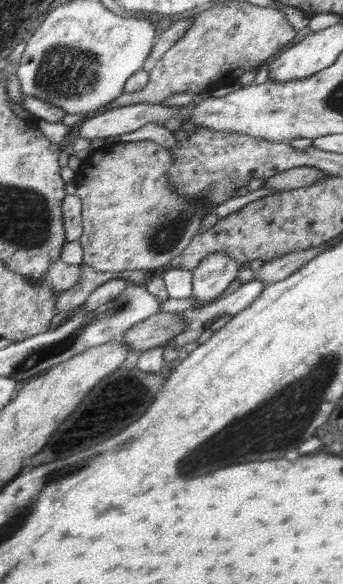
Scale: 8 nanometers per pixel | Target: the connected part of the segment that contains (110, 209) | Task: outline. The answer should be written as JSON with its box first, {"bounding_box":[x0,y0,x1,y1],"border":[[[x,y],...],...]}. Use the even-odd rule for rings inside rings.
{"bounding_box":[74,141,206,275],"border":[[[155,141],[120,142],[95,149],[74,176],[78,188],[75,195],[84,200],[84,237],[79,239],[82,261],[95,271],[146,271],[149,275],[156,269],[165,268],[174,257],[189,245],[198,234],[206,211],[203,203],[191,203],[188,197],[179,197],[176,189],[166,178],[166,171],[174,163],[172,153]]]}

